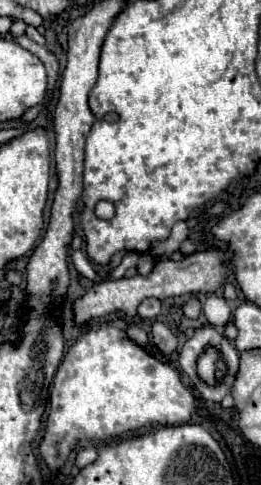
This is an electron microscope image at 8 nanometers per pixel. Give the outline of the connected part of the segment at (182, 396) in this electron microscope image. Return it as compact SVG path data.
M103 327L81 335L75 345L65 355L59 371L55 373L53 389L51 389L51 413L45 429L45 437L39 445L39 455L47 463L47 467L61 467L67 461L67 455L75 447L75 441L87 439L107 439L121 435L125 431L135 431L147 423L159 425L179 425L187 423L195 397L189 389L183 387L179 373L175 367L157 361L145 349L141 349L131 339L121 337L123 331L115 327Z

